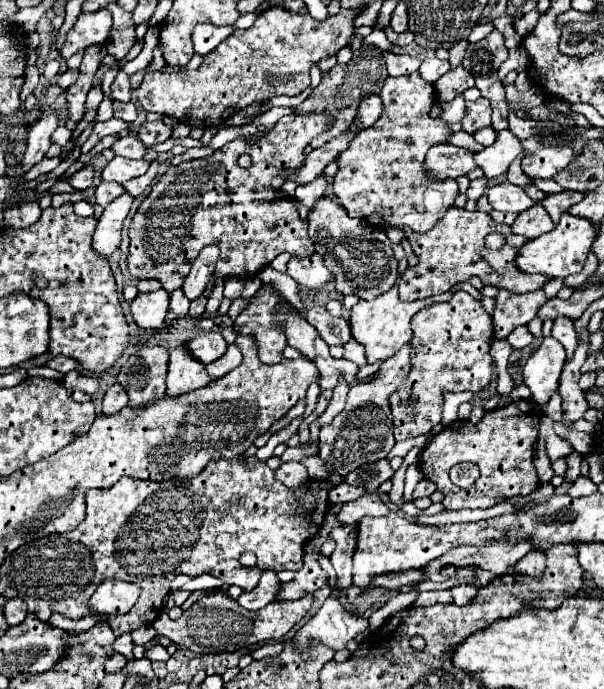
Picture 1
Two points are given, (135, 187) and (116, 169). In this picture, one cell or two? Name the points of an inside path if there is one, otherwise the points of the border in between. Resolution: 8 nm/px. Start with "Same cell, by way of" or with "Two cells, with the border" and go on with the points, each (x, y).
Two cells, with the border (123, 184), (130, 179), (144, 175), (150, 168), (151, 163)

